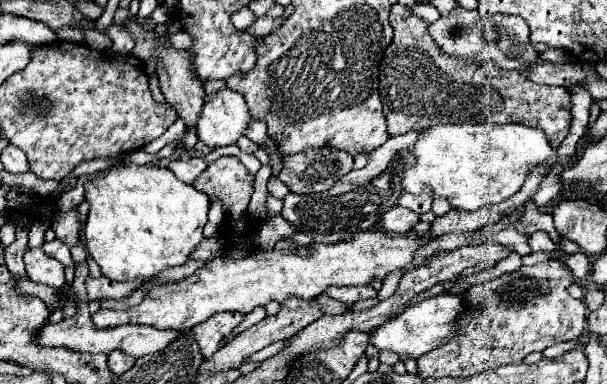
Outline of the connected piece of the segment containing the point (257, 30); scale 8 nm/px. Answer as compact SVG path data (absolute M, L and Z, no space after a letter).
M262 16L262 18L258 18L252 26L244 28L244 32L252 34L252 36L256 36L256 38L262 38L262 36L270 34L272 30L276 30L280 24L282 24L282 18L268 18L268 16Z

